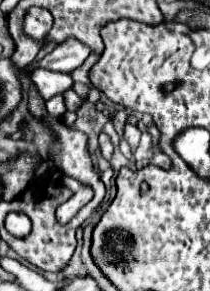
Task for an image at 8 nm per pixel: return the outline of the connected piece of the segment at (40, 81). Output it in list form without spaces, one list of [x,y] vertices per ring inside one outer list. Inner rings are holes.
[[[37,69],[35,73],[29,75],[29,79],[37,87],[43,101],[49,101],[51,97],[61,95],[67,89],[73,87],[73,81],[71,81],[69,73],[53,73],[53,71],[47,71],[47,69]]]

